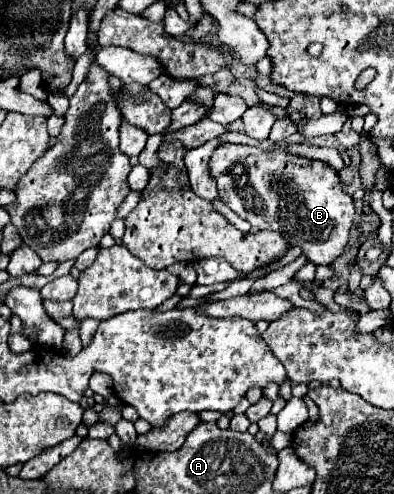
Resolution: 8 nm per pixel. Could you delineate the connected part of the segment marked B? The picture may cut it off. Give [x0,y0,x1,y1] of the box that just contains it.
[209,144,355,266]

